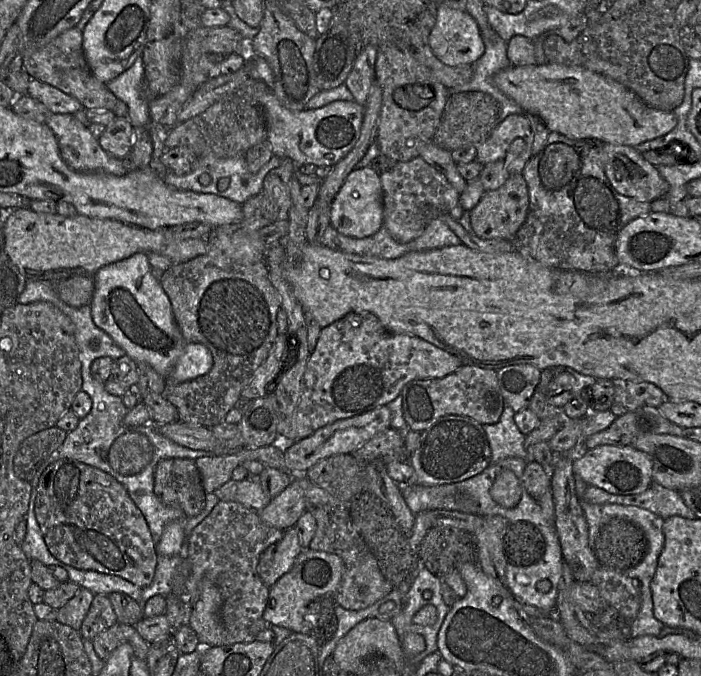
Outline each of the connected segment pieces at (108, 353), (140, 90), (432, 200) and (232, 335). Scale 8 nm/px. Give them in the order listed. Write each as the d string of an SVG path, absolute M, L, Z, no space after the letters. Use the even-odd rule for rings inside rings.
M26 280L24 290L18 298L18 302L21 304L30 304L38 301L45 301L52 303L59 308L64 314L66 314L75 325L75 340L79 350L79 359L81 362L81 389L85 391L92 400L92 406L90 412L82 419L79 420L77 427L68 432L64 442L47 458L47 464L51 464L57 460L67 458L73 459L84 464L98 468L111 476L113 476L118 482L120 482L127 490L130 498L135 503L137 508L144 515L147 524L149 526L152 539L156 544L163 533L164 528L175 520L185 520L184 512L178 506L167 505L163 503L154 493L154 471L159 461L168 458L188 458L196 460L202 456L212 456L220 453L212 453L204 450L194 450L182 445L179 445L170 439L163 436L157 429L154 423L142 424L138 426L129 426L125 424L124 417L128 412L128 408L124 405L122 397L110 394L107 392L104 386L104 382L101 382L93 377L91 374L92 362L101 357L110 357L113 360L126 355L124 350L118 346L113 339L102 329L98 328L92 319L91 306L85 305L82 307L72 307L64 303L57 295L55 290L55 281L49 280ZM93 339L97 339L99 343L98 349L93 349L90 346L90 342Z
M142 55L138 56L130 68L106 83L107 88L128 107L131 125L136 128L150 123L148 100L144 96L144 67Z
M421 157L397 162L392 169L379 175L383 191L383 226L399 243L418 238L432 218L449 213L459 204L457 190Z
M262 190L242 204L241 221L216 226L206 236L209 248L205 254L188 261L172 263L160 274L161 286L168 296L175 321L187 343L200 343L208 348L213 358L211 370L195 379L169 383L166 381L164 396L178 411L178 420L212 428L224 421L228 411L235 407L241 391L264 362L277 337L277 315L281 298L270 281L265 261L266 247L259 230L278 220L278 208Z

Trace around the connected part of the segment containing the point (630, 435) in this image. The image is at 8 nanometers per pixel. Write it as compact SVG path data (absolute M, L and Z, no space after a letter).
M642 406L616 418L605 430L589 436L586 447L599 445L626 446L643 434L669 434L685 437L684 428L661 415L657 407Z

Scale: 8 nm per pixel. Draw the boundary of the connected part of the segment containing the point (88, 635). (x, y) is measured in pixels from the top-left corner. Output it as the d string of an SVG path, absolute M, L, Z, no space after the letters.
M95 594L79 631L84 640L92 642L98 634L116 622L118 620L108 595Z

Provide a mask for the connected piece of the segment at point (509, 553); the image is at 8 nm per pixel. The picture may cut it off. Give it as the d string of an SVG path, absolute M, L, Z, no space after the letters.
M528 521L510 523L504 535L504 554L509 563L528 566L545 551L545 540L538 527Z

